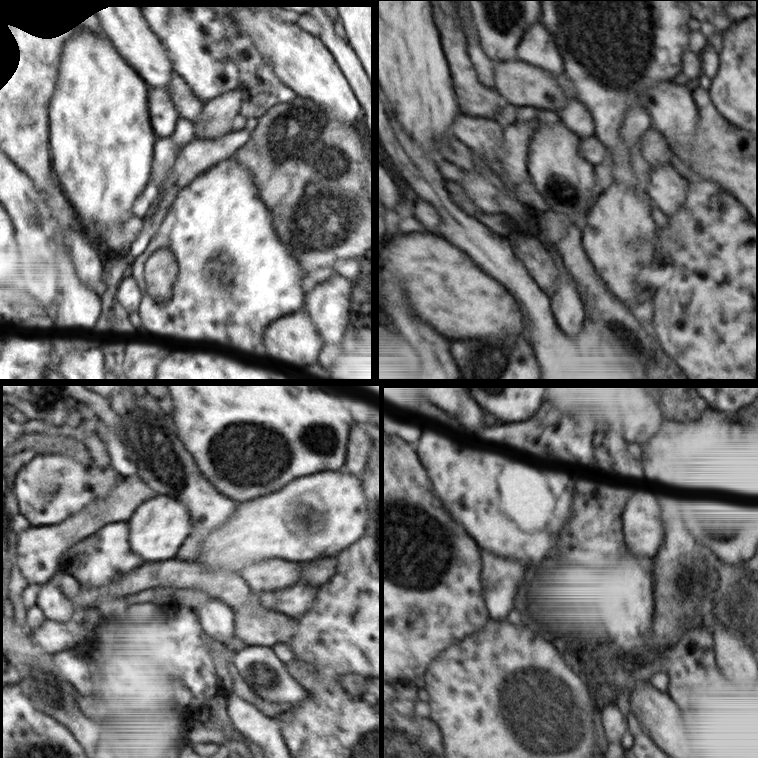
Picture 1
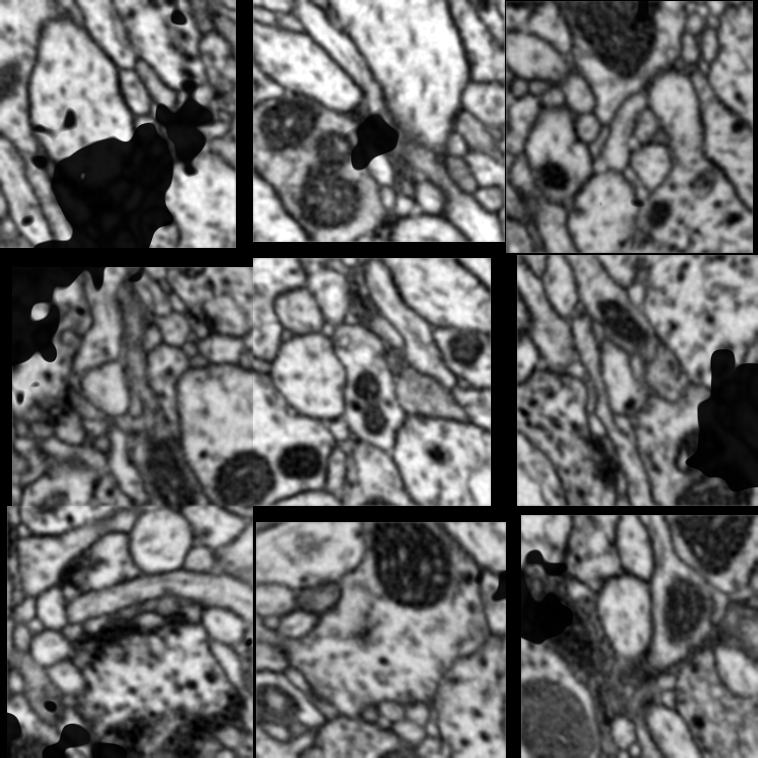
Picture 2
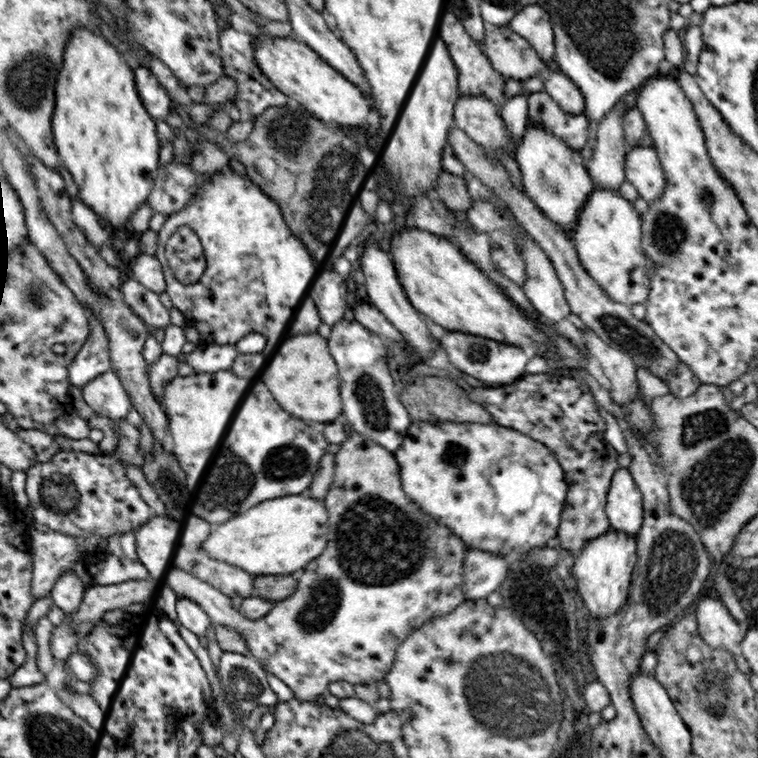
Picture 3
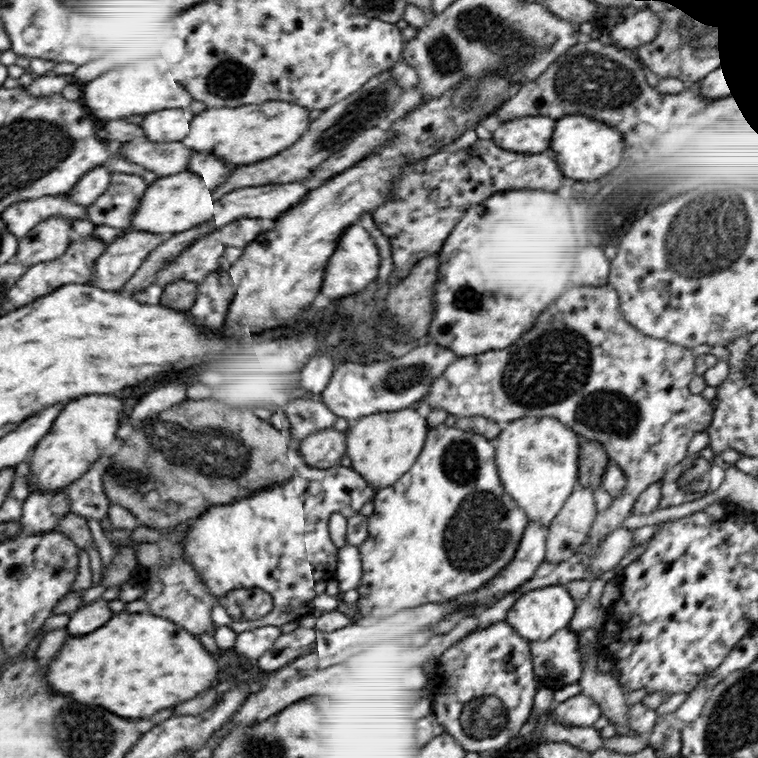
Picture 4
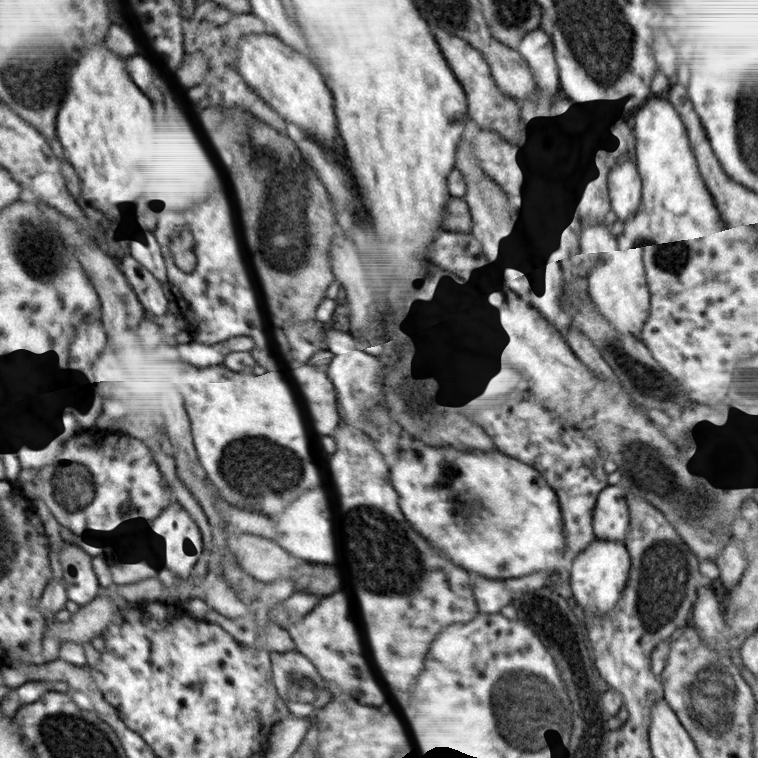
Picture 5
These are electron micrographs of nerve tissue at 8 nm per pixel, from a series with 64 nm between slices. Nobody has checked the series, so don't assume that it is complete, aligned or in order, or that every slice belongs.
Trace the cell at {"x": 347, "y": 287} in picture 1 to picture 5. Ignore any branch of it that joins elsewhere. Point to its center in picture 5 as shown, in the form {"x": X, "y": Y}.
{"x": 302, "y": 338}

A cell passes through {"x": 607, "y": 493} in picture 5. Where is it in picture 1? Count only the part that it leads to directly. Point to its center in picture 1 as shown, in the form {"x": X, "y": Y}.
{"x": 643, "y": 519}

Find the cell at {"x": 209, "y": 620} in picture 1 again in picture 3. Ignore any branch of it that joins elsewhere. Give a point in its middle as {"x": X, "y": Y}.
{"x": 191, "y": 614}

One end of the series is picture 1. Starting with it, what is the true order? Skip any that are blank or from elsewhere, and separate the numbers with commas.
1, 2, 3, 4, 5

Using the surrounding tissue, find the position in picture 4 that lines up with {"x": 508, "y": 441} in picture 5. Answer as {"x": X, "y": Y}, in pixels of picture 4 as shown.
{"x": 432, "y": 237}

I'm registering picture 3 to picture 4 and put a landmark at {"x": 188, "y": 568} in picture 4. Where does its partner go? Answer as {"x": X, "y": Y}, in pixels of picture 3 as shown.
{"x": 210, "y": 191}

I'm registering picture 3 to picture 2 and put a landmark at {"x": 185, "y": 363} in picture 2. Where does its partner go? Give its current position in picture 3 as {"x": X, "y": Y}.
{"x": 179, "y": 371}

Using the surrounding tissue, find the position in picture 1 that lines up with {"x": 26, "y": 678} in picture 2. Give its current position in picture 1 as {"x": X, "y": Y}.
{"x": 26, "y": 667}

